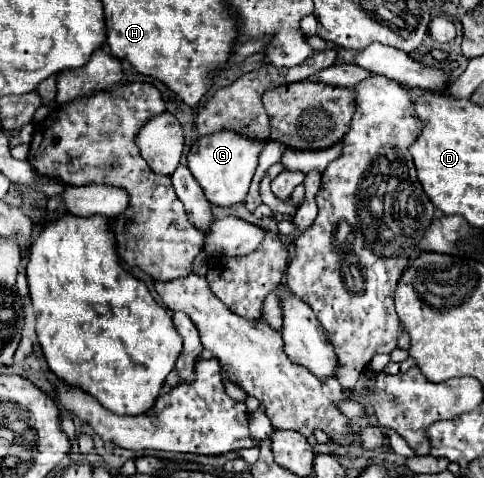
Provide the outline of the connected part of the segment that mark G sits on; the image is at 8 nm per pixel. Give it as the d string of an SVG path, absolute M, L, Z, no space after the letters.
M218 132L202 136L192 144L188 152L188 168L212 204L232 206L244 202L252 176L258 168L258 156L264 146L264 140L246 140L246 136L238 136L236 132Z

